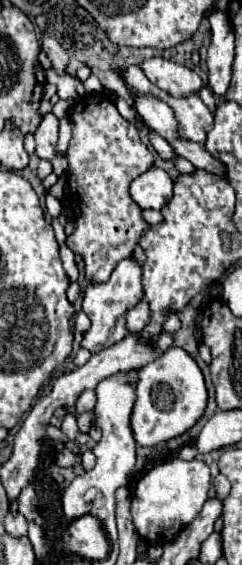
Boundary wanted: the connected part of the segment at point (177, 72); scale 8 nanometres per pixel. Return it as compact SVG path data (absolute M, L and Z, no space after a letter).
M150 58L150 60L142 62L140 66L152 84L166 90L174 98L198 94L200 88L206 86L194 70L174 64L174 62L168 62L164 58Z

